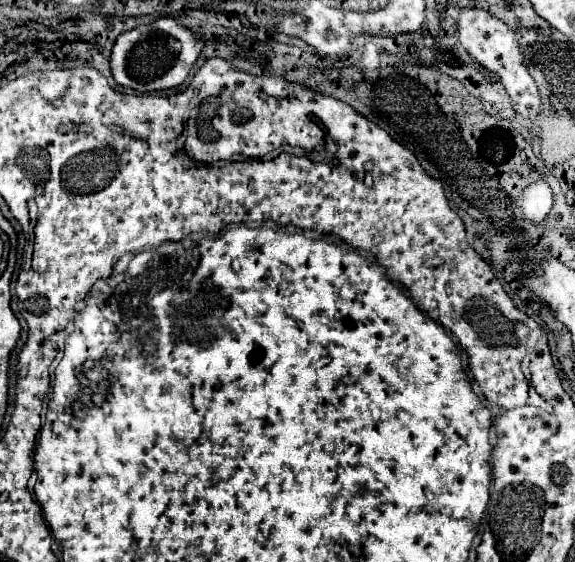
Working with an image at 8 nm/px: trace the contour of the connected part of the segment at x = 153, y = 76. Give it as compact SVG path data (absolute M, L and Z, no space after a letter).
M160 17L150 25L138 25L122 33L112 47L110 71L120 87L136 89L140 93L150 93L178 87L188 77L194 61L200 57L204 39L192 33L184 25L176 23L172 17Z

